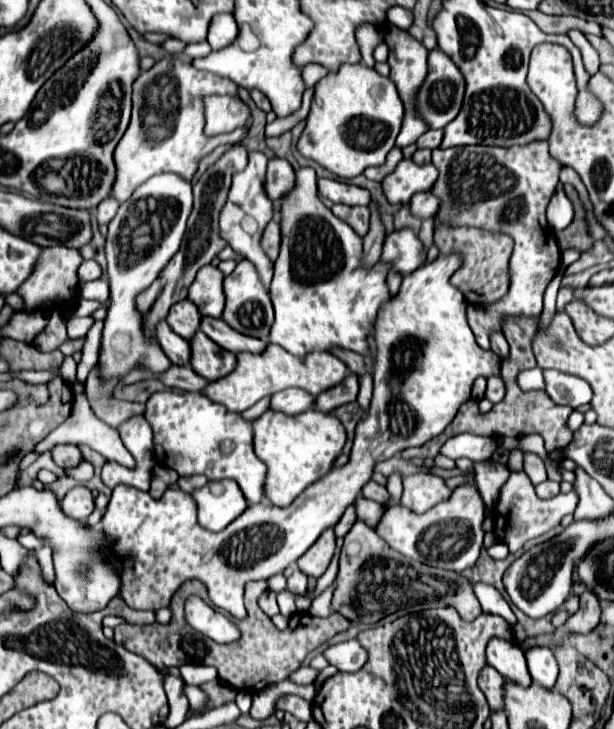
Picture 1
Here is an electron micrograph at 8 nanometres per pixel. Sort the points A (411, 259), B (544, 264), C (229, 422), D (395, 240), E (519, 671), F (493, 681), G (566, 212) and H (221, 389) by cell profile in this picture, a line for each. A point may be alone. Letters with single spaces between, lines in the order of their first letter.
A D
B
C
E
F
G
H

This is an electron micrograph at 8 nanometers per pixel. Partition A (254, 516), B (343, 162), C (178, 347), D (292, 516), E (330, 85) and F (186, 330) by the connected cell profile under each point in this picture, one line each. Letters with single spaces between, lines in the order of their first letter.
A D
B E
C
F

